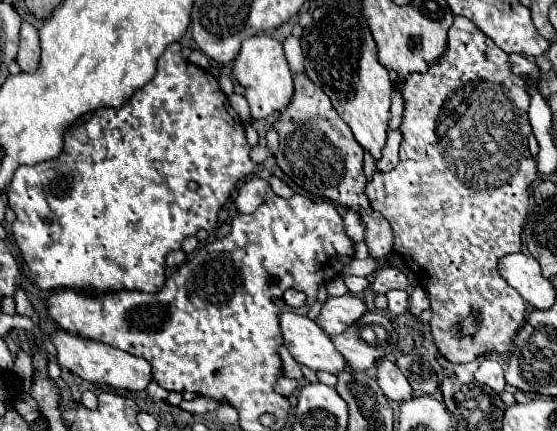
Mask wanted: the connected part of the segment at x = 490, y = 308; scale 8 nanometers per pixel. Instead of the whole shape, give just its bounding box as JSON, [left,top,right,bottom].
[365,16,537,364]

